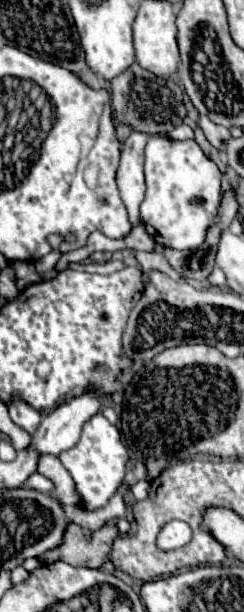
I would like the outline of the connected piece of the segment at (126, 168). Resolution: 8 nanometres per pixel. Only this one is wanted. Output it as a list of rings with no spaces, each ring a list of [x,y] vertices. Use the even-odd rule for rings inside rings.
[[[132,132],[128,140],[122,146],[120,156],[120,168],[118,168],[118,190],[122,196],[122,202],[128,210],[130,224],[136,226],[140,222],[138,206],[144,200],[144,146],[148,142],[150,134],[146,132]]]

